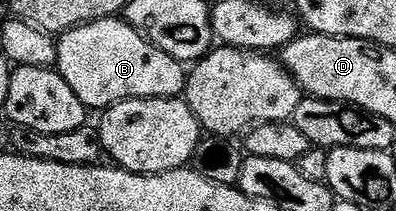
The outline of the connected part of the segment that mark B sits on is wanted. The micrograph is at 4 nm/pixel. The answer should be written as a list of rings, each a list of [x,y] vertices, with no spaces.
[[[122,17],[83,23],[62,32],[57,42],[58,73],[88,109],[106,109],[126,99],[173,99],[186,92],[188,72],[184,64],[169,57]]]

